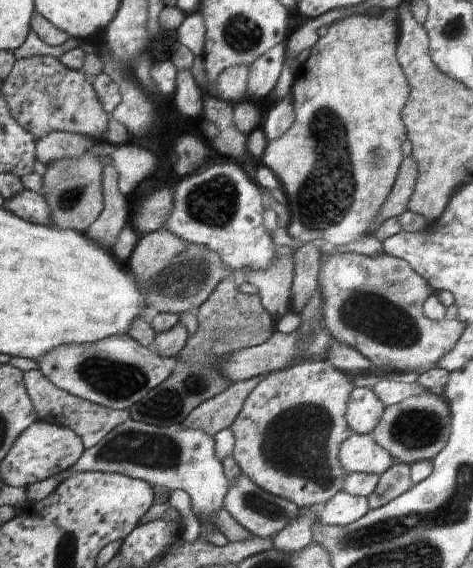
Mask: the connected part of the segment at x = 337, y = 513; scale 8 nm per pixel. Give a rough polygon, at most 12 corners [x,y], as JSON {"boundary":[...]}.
{"boundary":[[338,492],[319,508],[323,525],[347,526],[370,510],[368,498]]}

